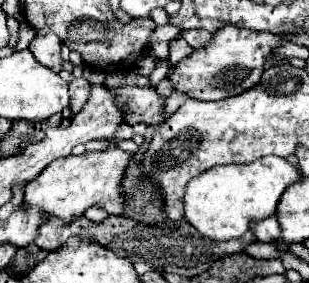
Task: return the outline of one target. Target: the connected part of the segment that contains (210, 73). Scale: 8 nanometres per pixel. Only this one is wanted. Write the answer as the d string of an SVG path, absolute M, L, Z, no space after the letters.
M224 25L212 35L212 39L204 47L194 49L180 63L172 65L170 83L174 91L182 91L196 101L220 101L226 97L240 95L260 81L266 55L270 55L272 49L282 45L284 41L288 39L272 35L270 32L257 32Z

